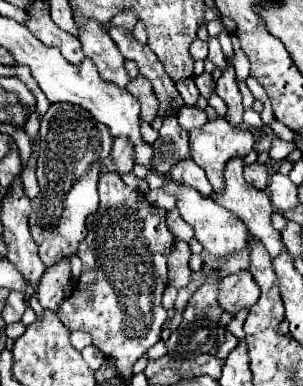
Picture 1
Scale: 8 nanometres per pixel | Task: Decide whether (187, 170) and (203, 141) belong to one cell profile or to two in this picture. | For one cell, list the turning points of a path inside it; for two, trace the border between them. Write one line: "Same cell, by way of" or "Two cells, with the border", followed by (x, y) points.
Two cells, with the border (190, 158), (193, 158), (193, 161), (203, 168), (209, 183), (212, 185), (214, 194)

